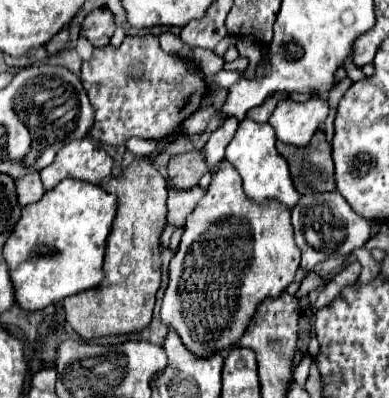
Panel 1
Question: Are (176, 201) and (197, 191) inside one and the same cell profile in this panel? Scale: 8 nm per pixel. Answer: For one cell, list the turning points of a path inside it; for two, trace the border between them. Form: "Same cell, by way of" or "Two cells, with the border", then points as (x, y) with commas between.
Same cell, by way of (187, 197)

